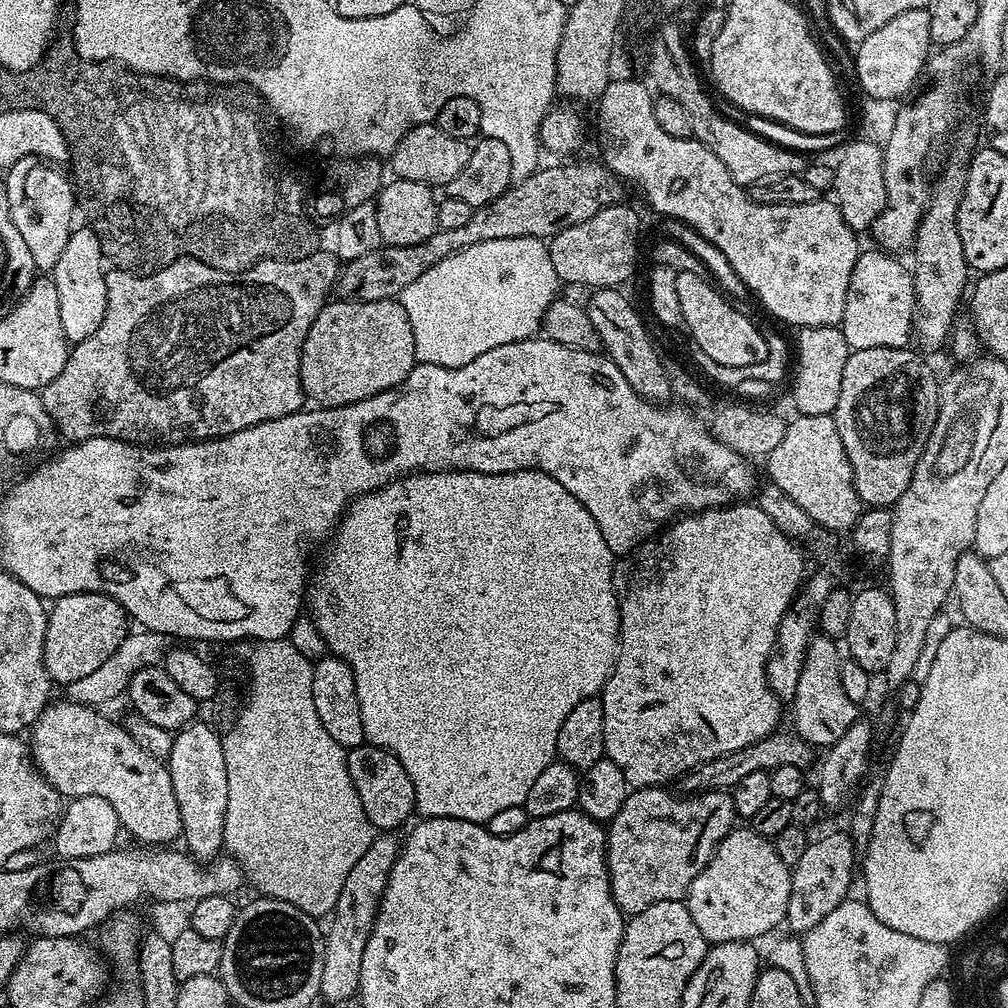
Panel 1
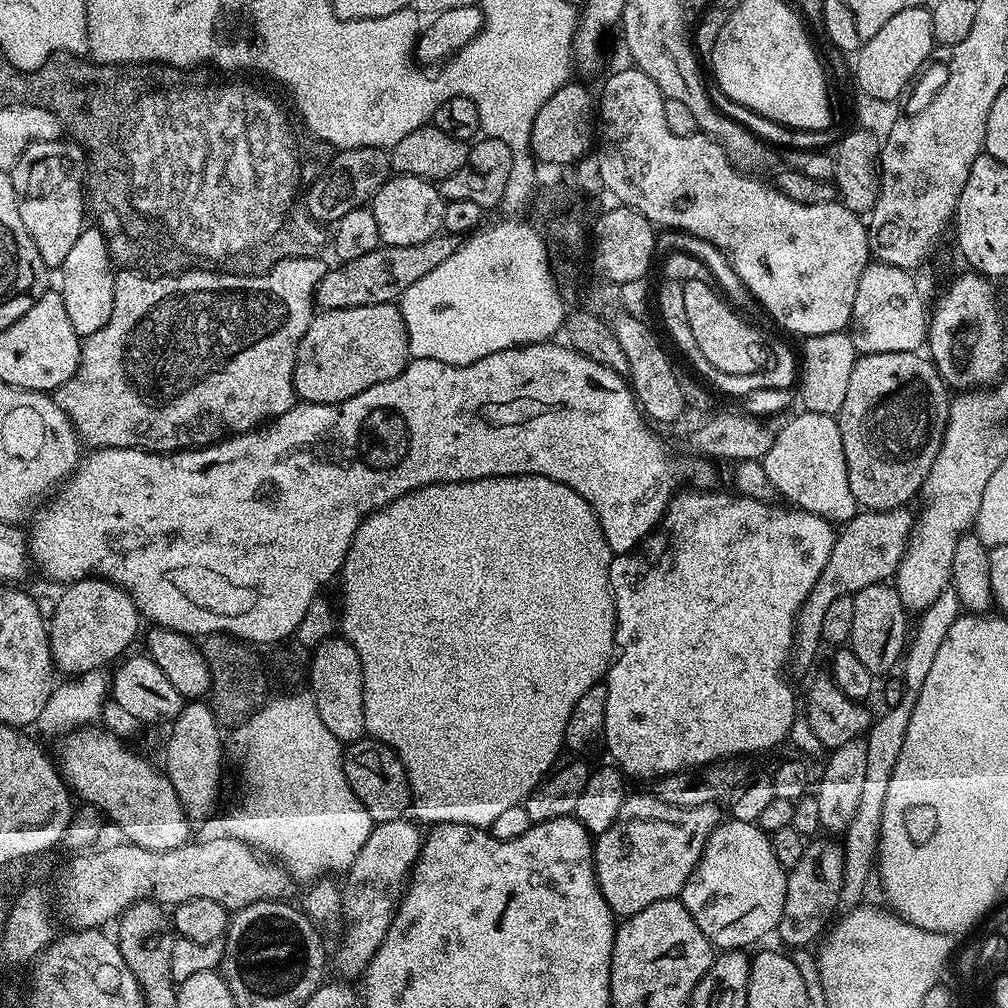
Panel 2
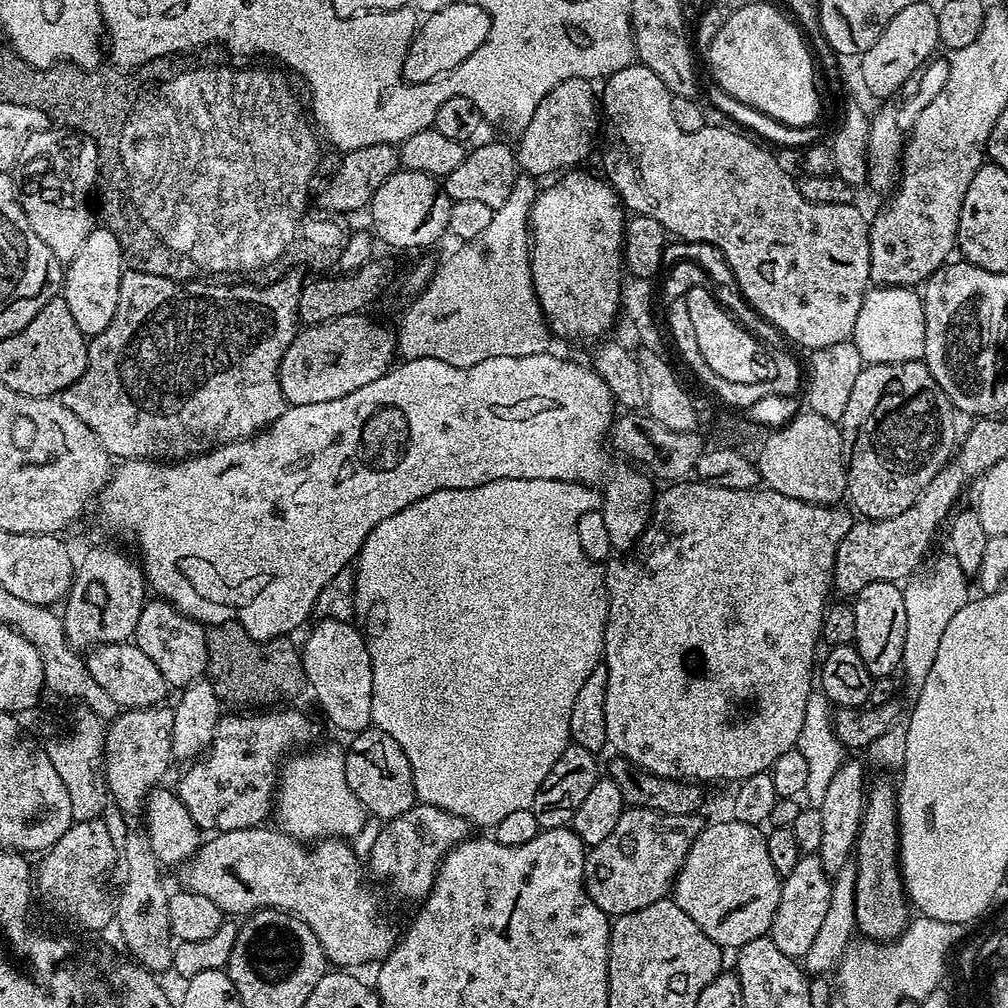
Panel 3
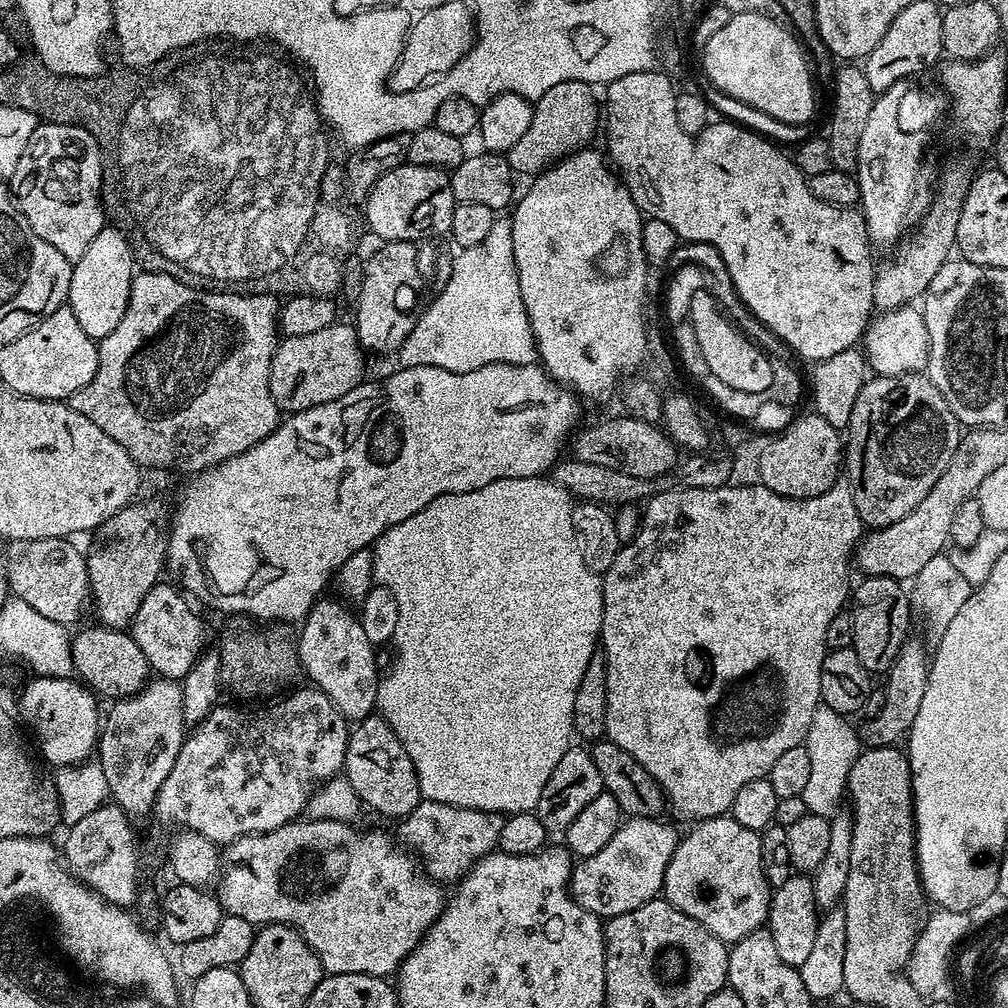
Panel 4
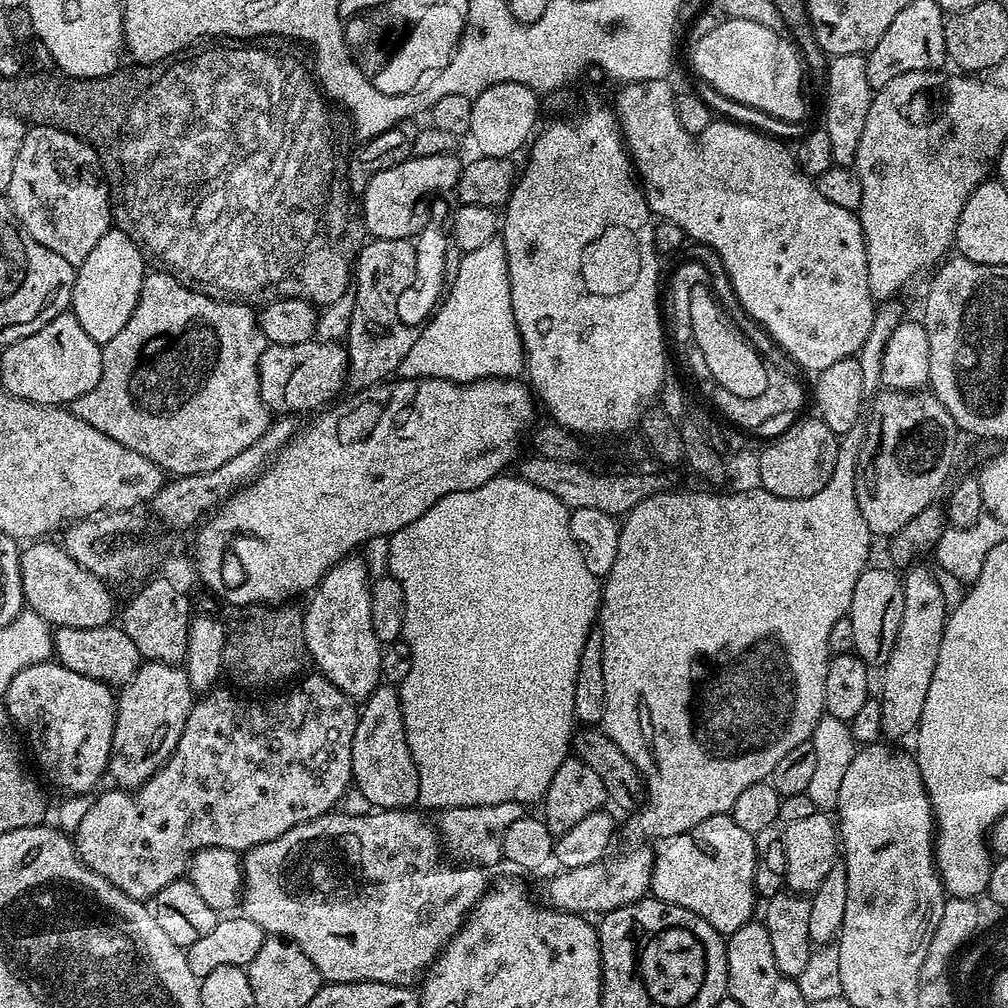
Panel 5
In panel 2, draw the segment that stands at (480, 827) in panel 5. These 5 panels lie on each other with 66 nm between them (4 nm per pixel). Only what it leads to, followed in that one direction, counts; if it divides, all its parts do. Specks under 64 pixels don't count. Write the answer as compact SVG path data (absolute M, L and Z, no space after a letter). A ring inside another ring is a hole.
M401 818L376 824L370 838L366 838L366 846L358 850L358 858L354 858L342 880L342 904L346 916L352 919L352 929L348 932L348 941L340 948L336 956L336 964L340 967L341 977L363 977L368 971L368 963L374 958L378 946L386 938L392 918L396 914L396 905L410 879L410 873L416 867L416 859L420 857L422 832L411 819Z

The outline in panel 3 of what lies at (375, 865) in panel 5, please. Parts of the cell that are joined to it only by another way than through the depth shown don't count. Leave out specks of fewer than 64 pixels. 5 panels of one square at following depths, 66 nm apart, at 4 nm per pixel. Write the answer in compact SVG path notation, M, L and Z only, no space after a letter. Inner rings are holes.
M268 826L216 832L213 837L213 840L205 839L179 869L180 880L184 883L181 885L187 891L206 894L206 898L210 898L210 902L214 902L214 906L218 906L229 917L247 918L261 908L277 908L279 912L292 913L306 922L310 930L314 930L314 938L322 942L322 950L329 965L340 970L356 970L359 964L368 964L371 960L379 962L392 951L398 932L392 929L391 922L380 913L380 900L375 890L368 888L369 881L361 857L360 860L356 857L347 839L321 838L311 846L305 846L286 832L271 832Z

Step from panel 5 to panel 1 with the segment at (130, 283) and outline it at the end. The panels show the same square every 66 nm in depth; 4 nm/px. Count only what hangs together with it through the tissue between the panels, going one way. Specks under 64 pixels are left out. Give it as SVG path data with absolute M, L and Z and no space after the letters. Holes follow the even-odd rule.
M90 226L73 227L50 278L58 286L58 310L62 310L64 337L72 344L82 342L98 330L102 314L106 314L106 261L100 249L100 239Z

